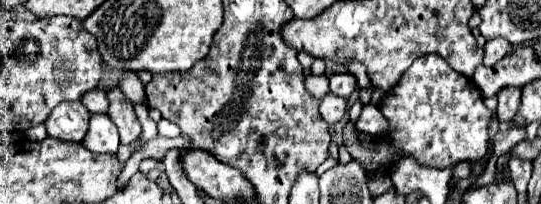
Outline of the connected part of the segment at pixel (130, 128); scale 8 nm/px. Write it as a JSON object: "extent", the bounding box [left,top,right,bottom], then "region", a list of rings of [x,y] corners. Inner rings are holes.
{"extent":[107,87,143,151],"region":[[[117,87],[107,89],[107,97],[109,97],[109,117],[121,133],[121,143],[135,145],[135,151],[143,149],[143,141],[139,139],[141,123],[133,113],[133,103],[127,101],[127,97]]]}

